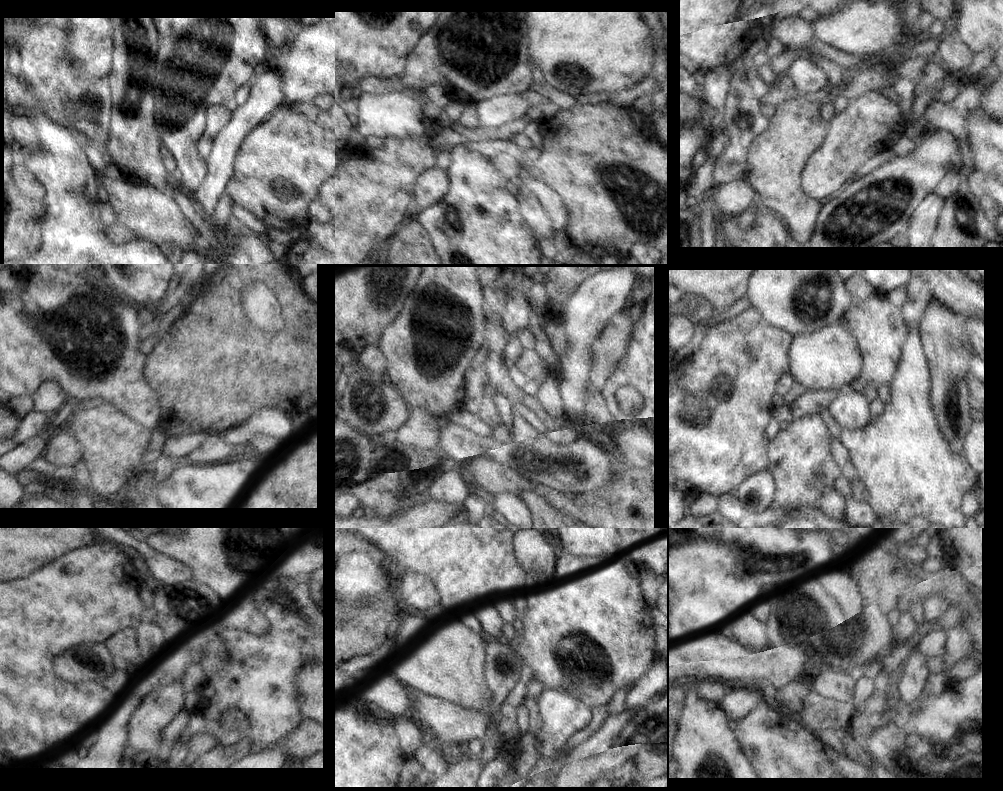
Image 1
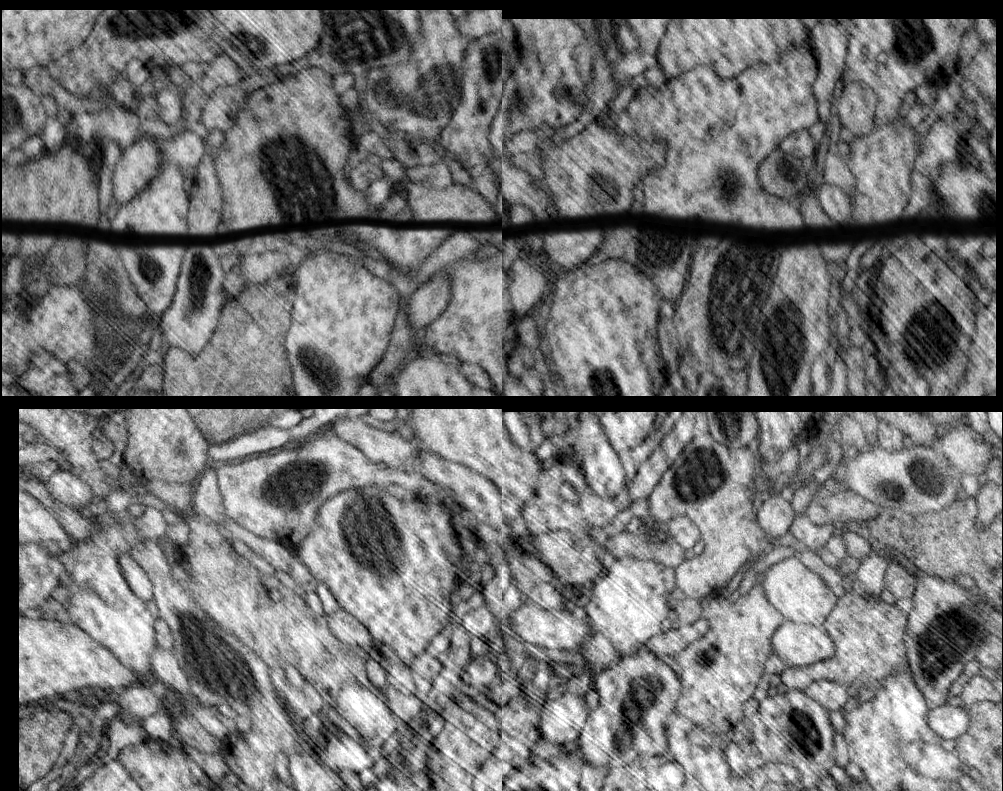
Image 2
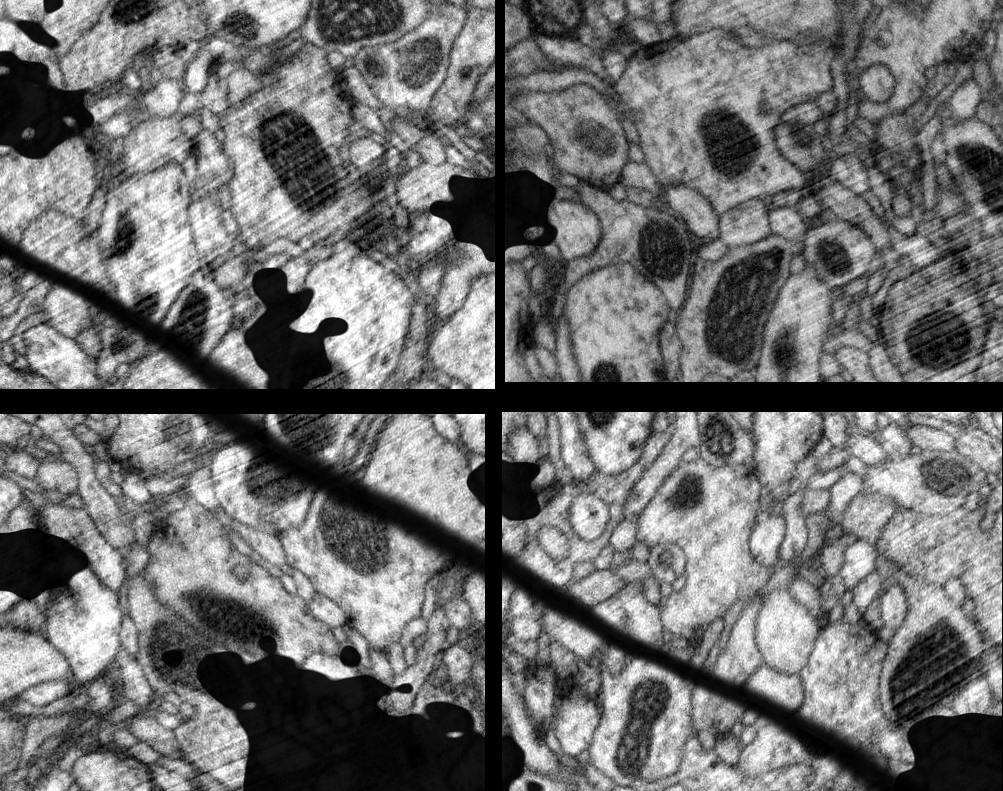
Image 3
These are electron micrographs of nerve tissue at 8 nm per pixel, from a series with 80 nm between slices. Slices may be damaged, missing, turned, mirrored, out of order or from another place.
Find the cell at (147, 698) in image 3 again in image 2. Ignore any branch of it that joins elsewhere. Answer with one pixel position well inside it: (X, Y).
(167, 667)

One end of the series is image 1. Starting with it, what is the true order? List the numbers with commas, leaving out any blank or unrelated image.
1, 2, 3

